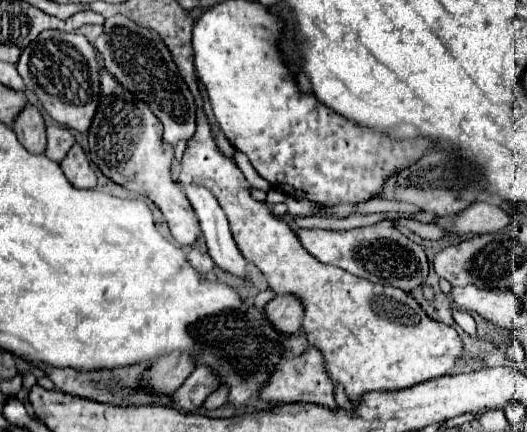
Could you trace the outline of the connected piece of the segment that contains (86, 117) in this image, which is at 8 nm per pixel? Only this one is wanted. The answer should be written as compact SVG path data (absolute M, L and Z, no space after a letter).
M43 31L31 45L23 49L17 63L29 91L43 103L45 111L61 125L75 131L87 131L99 105L99 61L95 47L77 33Z

